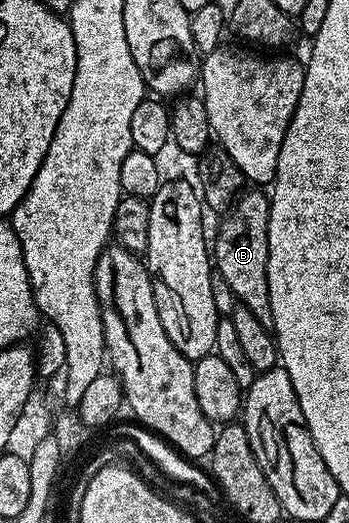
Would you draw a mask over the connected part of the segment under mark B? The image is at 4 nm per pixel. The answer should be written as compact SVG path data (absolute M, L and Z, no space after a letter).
M251 188L240 193L233 205L226 211L223 223L219 226L219 235L213 238L213 266L218 274L225 276L225 284L233 288L238 305L249 308L261 324L274 327L273 312L269 304L269 212L271 200L262 189Z

